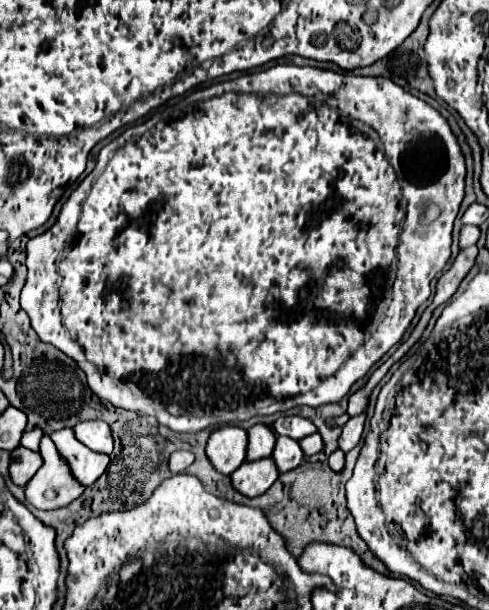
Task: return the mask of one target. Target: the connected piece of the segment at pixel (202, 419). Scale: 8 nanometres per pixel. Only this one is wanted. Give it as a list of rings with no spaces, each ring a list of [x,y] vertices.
[[[295,64],[245,74],[237,80],[199,88],[167,104],[163,112],[129,126],[99,152],[93,172],[63,204],[57,222],[47,232],[29,238],[29,272],[21,292],[21,308],[31,318],[39,340],[69,354],[87,374],[89,388],[101,400],[157,416],[173,432],[199,432],[219,422],[243,422],[257,414],[285,412],[303,404],[339,402],[403,338],[417,308],[429,298],[431,280],[451,256],[451,230],[465,194],[465,174],[465,160],[447,120],[389,78],[299,68]]]

